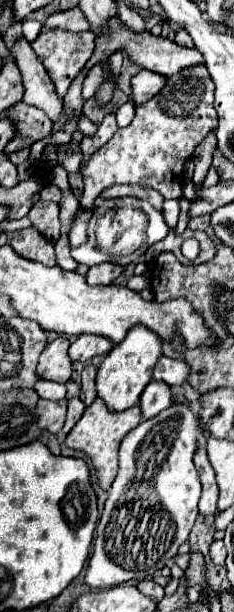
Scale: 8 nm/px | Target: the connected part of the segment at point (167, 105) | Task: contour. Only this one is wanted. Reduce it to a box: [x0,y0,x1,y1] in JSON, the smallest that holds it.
[69,66,218,248]

